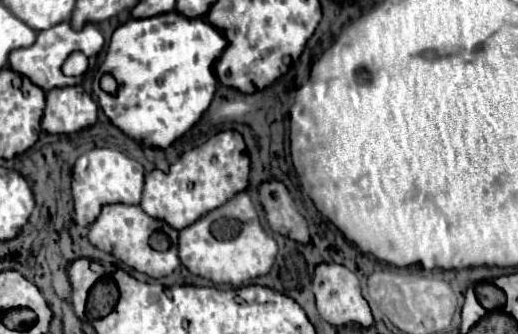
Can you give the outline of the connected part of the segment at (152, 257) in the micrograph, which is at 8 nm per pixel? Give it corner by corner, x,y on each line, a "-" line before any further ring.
107,205
107,207
103,207
101,215
95,219
95,223
89,231
89,241
97,249
127,263
131,269
141,271
153,279
161,279
161,277
171,275
175,271
175,267
179,267
179,257
177,257
175,247
169,247
167,251
151,249
147,241
153,231
155,231
155,219
149,217
141,207
137,207
137,205

